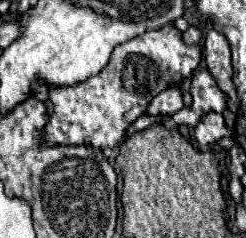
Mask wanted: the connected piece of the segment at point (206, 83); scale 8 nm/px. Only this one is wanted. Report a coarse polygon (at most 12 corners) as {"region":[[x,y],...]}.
{"region":[[207,68],[191,80],[193,104],[173,116],[175,124],[197,126],[225,110],[225,94]]}

